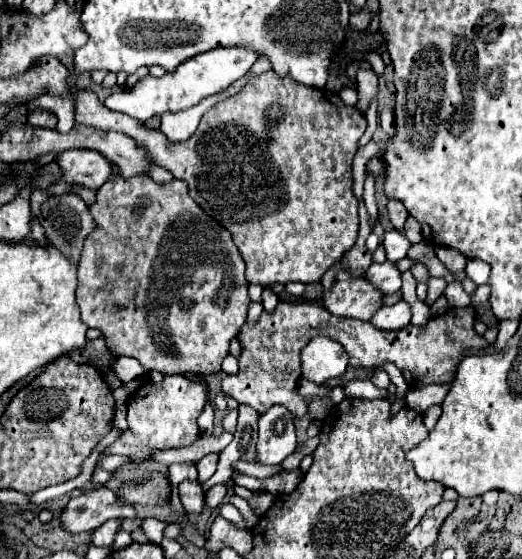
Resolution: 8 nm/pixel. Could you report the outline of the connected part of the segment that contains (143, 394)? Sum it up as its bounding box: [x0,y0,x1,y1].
[105,374,207,462]

